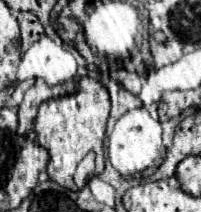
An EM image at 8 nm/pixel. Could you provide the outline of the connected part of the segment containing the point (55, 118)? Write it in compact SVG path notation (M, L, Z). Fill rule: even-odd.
M80 77L76 91L64 97L56 97L50 101L44 101L38 109L38 117L34 121L34 131L36 131L36 143L42 145L50 153L48 161L48 175L52 181L58 185L76 191L78 187L72 181L72 175L78 167L78 163L86 157L86 153L94 151L96 153L96 169L94 175L100 175L104 171L104 135L106 135L106 121L110 113L110 95L104 83L100 83L94 77Z

